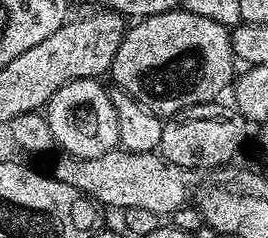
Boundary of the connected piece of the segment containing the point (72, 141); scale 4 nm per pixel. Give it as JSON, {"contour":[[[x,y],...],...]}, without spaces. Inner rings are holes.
{"contour":[[[81,78],[80,80],[72,80],[68,84],[64,84],[64,88],[57,90],[53,96],[50,97],[49,102],[47,102],[44,107],[44,113],[48,120],[48,124],[52,128],[52,136],[54,137],[55,143],[57,143],[59,147],[63,146],[61,149],[74,158],[95,158],[96,156],[104,156],[110,150],[115,149],[115,147],[118,146],[118,121],[116,120],[116,108],[112,104],[110,90],[107,89],[107,87],[102,87],[102,84],[103,83],[97,78]]]}

